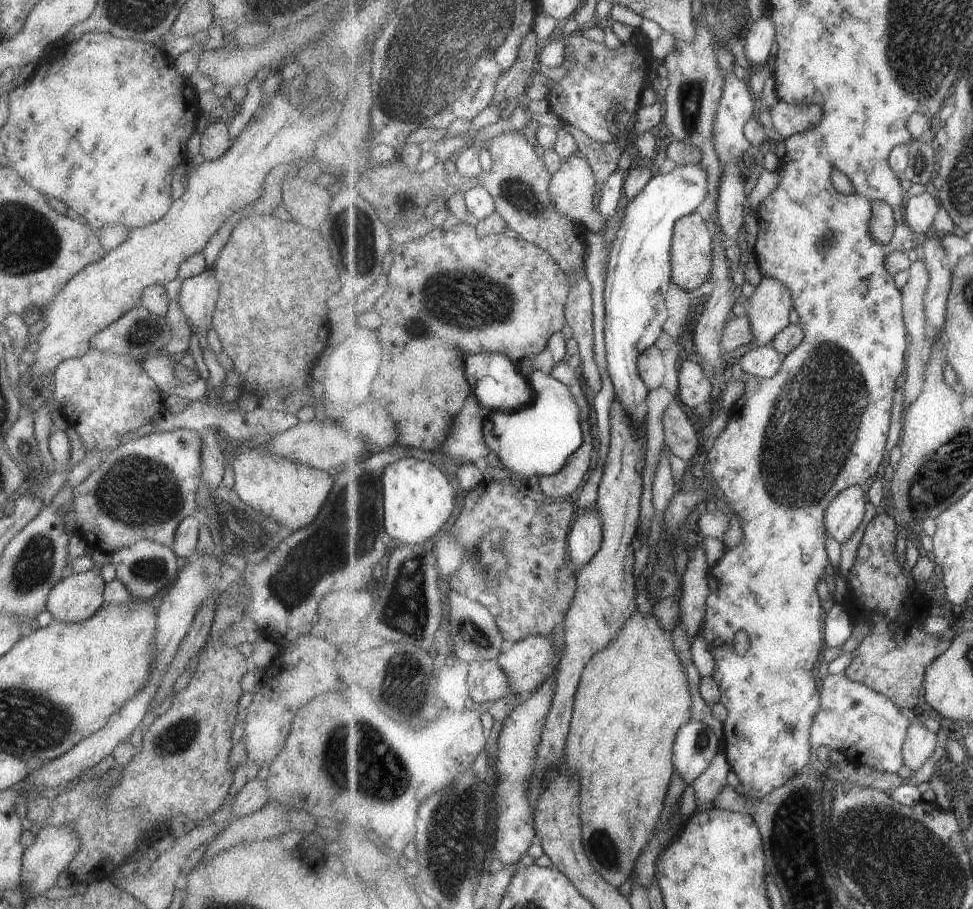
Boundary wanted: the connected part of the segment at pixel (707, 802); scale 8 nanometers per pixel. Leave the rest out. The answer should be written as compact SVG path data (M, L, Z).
M722 742L711 766L691 784L697 795L697 812L699 810L710 811L714 808L715 798L727 786L727 774L729 774L731 768L725 751L725 742Z

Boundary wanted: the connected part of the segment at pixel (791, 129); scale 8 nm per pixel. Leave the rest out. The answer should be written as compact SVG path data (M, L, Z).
M778 101L771 109L771 120L778 134L786 140L797 133L819 126L823 120L823 110L821 106L805 108Z

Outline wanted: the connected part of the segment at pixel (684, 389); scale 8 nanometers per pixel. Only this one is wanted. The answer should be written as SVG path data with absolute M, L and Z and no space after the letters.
M686 358L678 371L679 397L690 408L707 402L713 392L713 380L706 374L703 364Z

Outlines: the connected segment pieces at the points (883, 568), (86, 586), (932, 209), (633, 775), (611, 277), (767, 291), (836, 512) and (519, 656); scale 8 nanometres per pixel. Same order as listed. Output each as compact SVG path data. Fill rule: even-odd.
M878 511L875 516L872 516L858 546L856 559L843 581L843 587L839 585L835 590L835 597L851 614L854 625L865 622L869 626L869 632L853 651L854 657L845 669L845 674L851 680L884 694L893 700L899 708L911 708L918 712L917 702L922 701L921 688L925 684L927 667L950 647L950 642L944 641L939 634L927 632L921 625L923 620L929 616L927 609L931 602L916 591L915 580L907 578L907 574L903 570L903 562L897 560L897 554L895 554L897 546L895 544L897 544L899 536L898 524L889 512Z
M98 568L77 574L67 574L57 581L49 591L43 610L47 610L52 620L59 620L62 623L74 623L82 621L95 614L96 610L104 603L103 585L104 580L98 572Z
M929 192L911 197L907 203L906 219L917 236L923 236L931 230L939 202Z
M639 610L635 611L629 619L623 623L622 630L618 635L597 655L591 659L582 674L582 680L578 686L576 701L574 704L574 715L570 726L570 734L566 740L566 751L564 752L567 769L575 775L581 783L580 795L582 798L581 808L583 810L582 820L584 824L583 844L586 848L587 856L590 857L595 870L618 889L629 879L636 869L637 859L646 849L647 844L655 835L655 824L659 816L664 812L665 801L670 789L673 775L676 773L674 765L674 744L678 736L679 729L691 721L692 692L690 682L687 678L687 671L680 656L675 652L673 646L673 632L667 628L662 628L659 620L649 612L648 615L641 614Z
M701 163L676 165L668 173L657 172L649 184L626 206L626 213L612 242L610 261L606 274L604 297L606 302L606 358L608 373L612 376L619 399L634 427L645 433L645 418L649 412L649 389L638 369L639 355L663 334L663 324L669 318L667 297L672 283L672 240L675 223L685 215L695 212L710 194L708 172Z
M762 276L748 311L756 348L772 344L779 332L790 325L789 316L793 308L794 296L791 289L778 278Z
M853 485L846 488L837 498L831 502L826 510L826 528L839 544L847 540L861 524L867 506L867 494L861 485Z
M531 635L517 641L497 660L509 677L512 695L533 693L551 675L555 674L561 660L553 636Z

